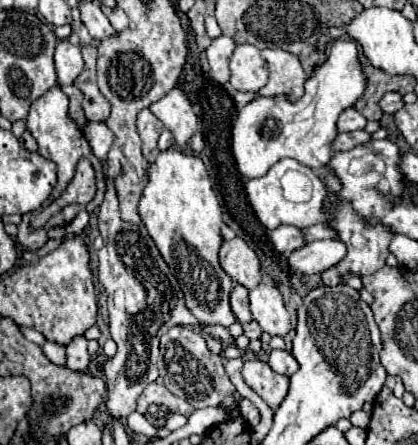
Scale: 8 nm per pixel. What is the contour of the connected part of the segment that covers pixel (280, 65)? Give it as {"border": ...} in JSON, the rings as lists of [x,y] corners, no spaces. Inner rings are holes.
{"border":[[[264,49],[262,57],[268,61],[270,67],[270,79],[268,83],[258,91],[262,97],[298,97],[304,91],[306,73],[298,61],[298,57],[290,55],[284,49]]]}

